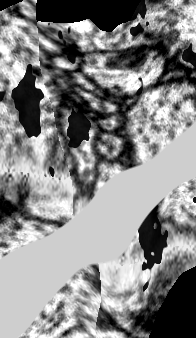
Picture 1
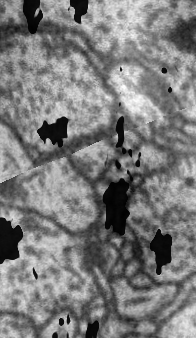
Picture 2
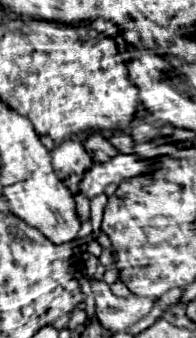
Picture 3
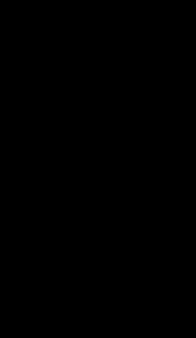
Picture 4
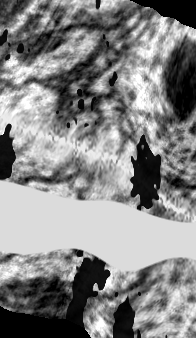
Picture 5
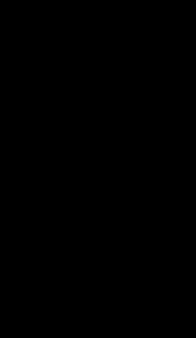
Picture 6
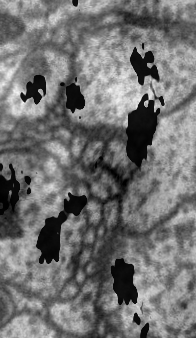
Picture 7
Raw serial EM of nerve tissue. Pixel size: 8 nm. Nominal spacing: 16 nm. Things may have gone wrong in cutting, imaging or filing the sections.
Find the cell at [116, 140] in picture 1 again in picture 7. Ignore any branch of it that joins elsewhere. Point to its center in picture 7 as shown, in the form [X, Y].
[93, 154]

